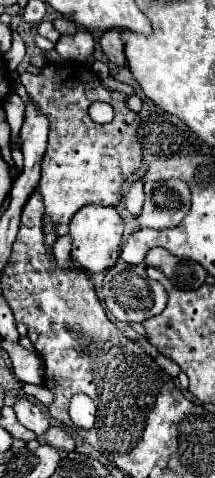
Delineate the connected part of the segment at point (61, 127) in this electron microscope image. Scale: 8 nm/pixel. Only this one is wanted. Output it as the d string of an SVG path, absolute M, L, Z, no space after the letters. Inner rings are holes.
M49 63L37 75L23 73L21 83L25 85L33 105L49 119L49 145L41 161L39 193L45 203L45 213L51 215L57 233L65 235L71 217L83 205L117 205L121 201L123 183L143 163L143 147L137 137L141 119L125 105L127 95L107 89L85 63ZM93 101L113 105L115 117L111 123L99 125L91 121L87 109Z

